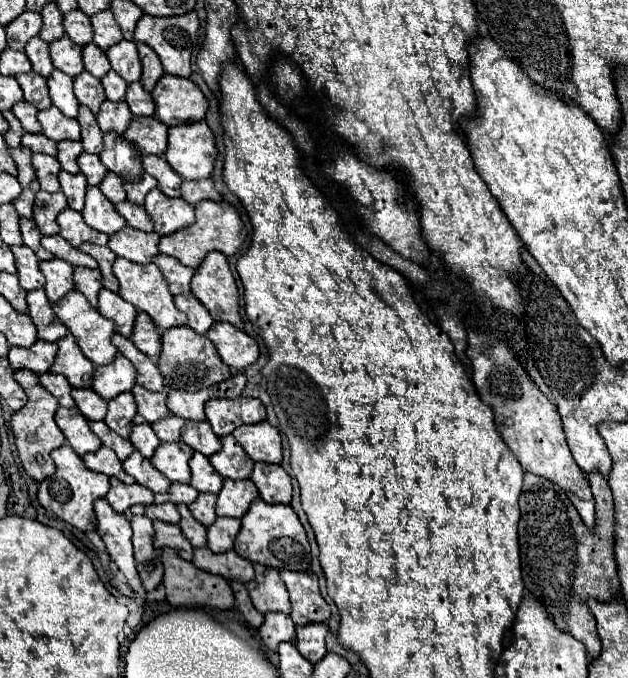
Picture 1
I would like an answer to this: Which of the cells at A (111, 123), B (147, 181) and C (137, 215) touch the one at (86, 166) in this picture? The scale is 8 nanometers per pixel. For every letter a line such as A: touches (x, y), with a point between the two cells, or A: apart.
A: apart
B: apart
C: apart

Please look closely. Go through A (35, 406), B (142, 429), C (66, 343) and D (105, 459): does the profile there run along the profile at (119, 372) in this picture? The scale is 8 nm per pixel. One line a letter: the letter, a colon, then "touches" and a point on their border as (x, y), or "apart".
A: apart
B: apart
C: touches (93, 376)
D: apart

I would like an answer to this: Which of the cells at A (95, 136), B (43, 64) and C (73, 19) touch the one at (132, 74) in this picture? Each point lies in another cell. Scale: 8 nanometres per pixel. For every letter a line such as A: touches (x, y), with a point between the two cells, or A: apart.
A: apart
B: apart
C: apart

